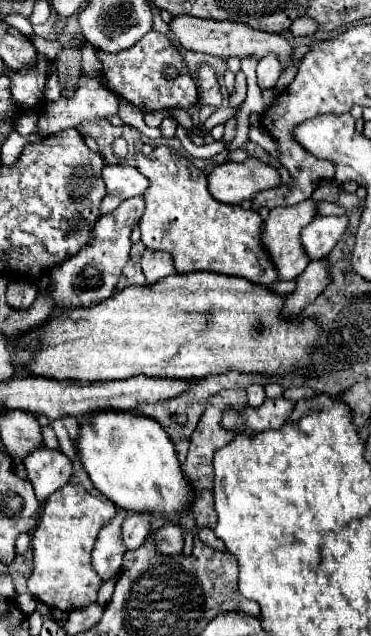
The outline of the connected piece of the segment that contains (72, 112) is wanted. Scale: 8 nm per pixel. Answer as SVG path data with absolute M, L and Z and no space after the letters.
M80 75L78 93L74 93L74 97L70 97L70 99L60 97L58 101L52 101L44 107L44 111L40 115L40 121L38 121L36 133L42 135L42 137L50 137L50 135L56 135L60 131L80 127L82 123L96 123L96 121L102 121L102 119L110 121L110 117L114 117L116 113L118 113L118 101L114 99L114 93L104 89L94 79L88 79L88 77Z

